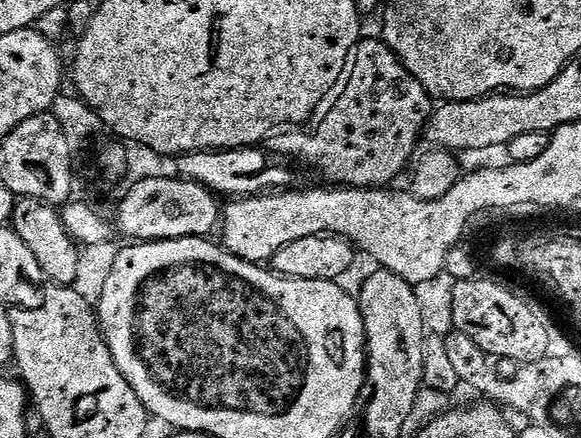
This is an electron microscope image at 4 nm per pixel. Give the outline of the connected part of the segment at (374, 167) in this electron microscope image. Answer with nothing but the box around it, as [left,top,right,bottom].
[281,38,435,188]

